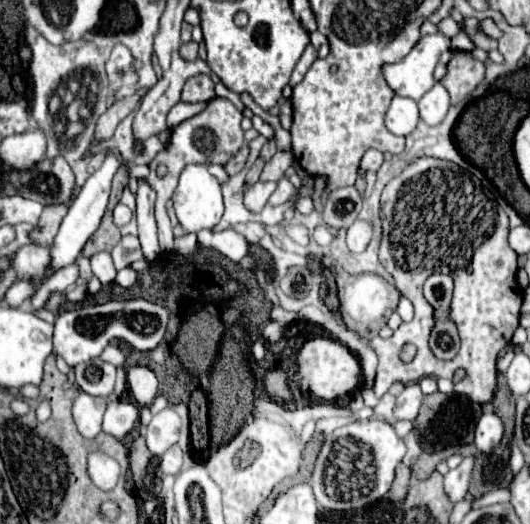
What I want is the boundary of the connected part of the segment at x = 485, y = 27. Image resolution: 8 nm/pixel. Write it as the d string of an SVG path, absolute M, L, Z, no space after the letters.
M481 19L477 23L477 29L479 29L479 33L483 33L483 35L487 35L491 39L499 39L503 35L503 31L497 27L497 23L493 19Z

